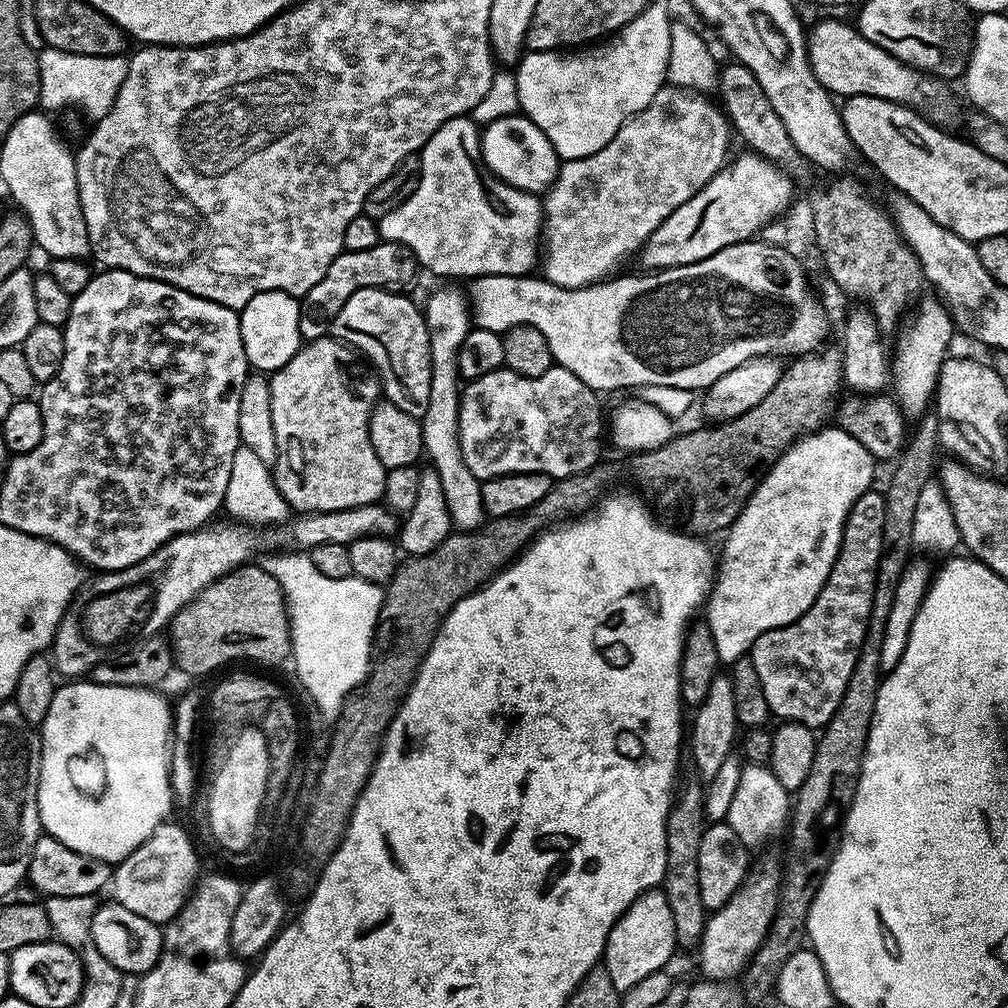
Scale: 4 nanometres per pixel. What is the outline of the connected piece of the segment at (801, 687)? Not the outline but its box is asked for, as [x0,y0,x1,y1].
[750,491,886,730]

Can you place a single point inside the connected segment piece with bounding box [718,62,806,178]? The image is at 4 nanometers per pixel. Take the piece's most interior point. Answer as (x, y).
(745, 104)

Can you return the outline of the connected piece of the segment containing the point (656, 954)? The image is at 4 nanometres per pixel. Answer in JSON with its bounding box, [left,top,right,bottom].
[602,890,678,994]

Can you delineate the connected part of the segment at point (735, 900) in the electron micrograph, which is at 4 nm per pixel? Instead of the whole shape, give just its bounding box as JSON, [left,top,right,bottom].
[698,868,782,982]

